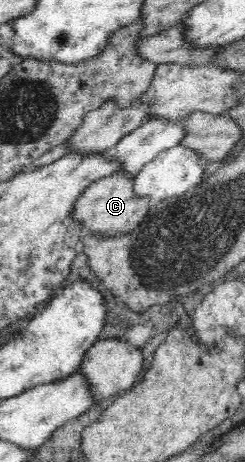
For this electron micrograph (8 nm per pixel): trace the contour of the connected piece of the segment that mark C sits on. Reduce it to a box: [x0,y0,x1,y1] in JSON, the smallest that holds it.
[70,173,152,239]

